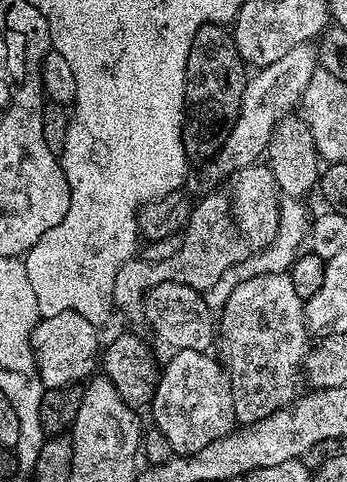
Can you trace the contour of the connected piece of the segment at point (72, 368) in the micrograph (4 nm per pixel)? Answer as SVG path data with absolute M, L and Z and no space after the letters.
M62 311L62 315L37 320L32 332L32 354L36 360L36 376L40 378L40 384L45 389L53 389L91 378L97 372L98 358L102 353L102 341L96 338L96 333L97 326L82 319L82 315L74 311Z

